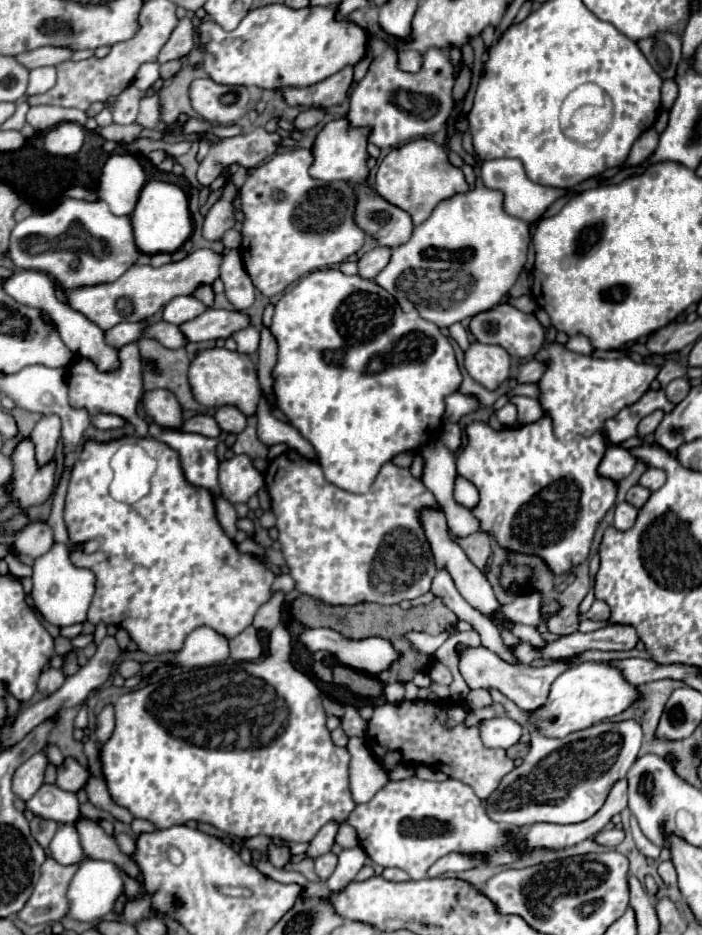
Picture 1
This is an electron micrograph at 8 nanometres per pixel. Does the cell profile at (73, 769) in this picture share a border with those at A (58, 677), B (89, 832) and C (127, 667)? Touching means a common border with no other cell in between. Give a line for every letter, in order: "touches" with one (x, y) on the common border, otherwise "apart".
A: apart
B: apart
C: apart

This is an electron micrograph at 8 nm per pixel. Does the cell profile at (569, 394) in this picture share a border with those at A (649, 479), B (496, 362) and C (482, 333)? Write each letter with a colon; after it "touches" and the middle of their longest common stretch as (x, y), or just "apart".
A: apart
B: apart
C: touches (539, 347)

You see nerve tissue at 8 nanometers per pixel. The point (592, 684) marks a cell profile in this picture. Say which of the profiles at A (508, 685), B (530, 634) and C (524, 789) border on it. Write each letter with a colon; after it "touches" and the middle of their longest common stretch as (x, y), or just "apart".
A: touches (549, 690)
B: apart
C: touches (570, 732)

